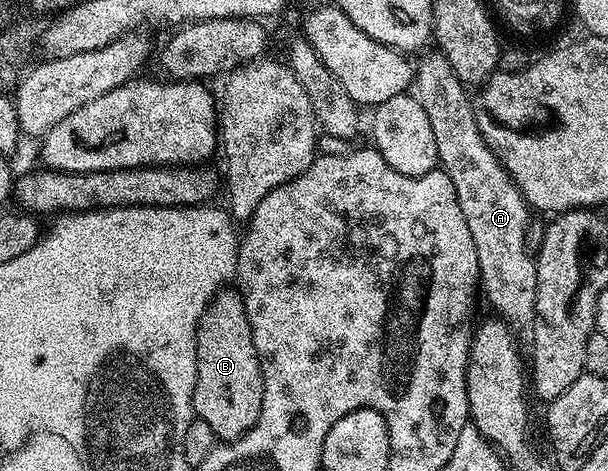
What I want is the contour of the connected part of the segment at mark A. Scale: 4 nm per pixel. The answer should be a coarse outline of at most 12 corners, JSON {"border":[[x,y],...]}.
{"border":[[440,50],[412,88],[456,186],[481,291],[533,333],[532,209]]}

